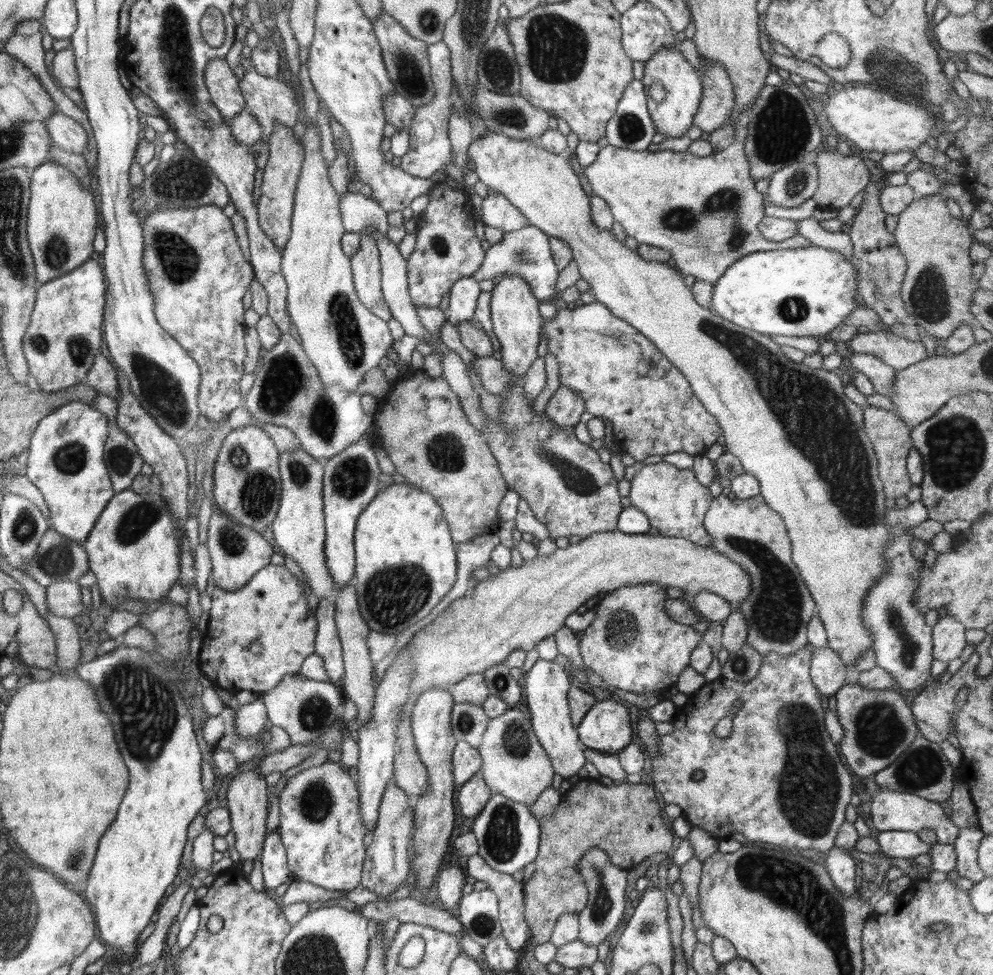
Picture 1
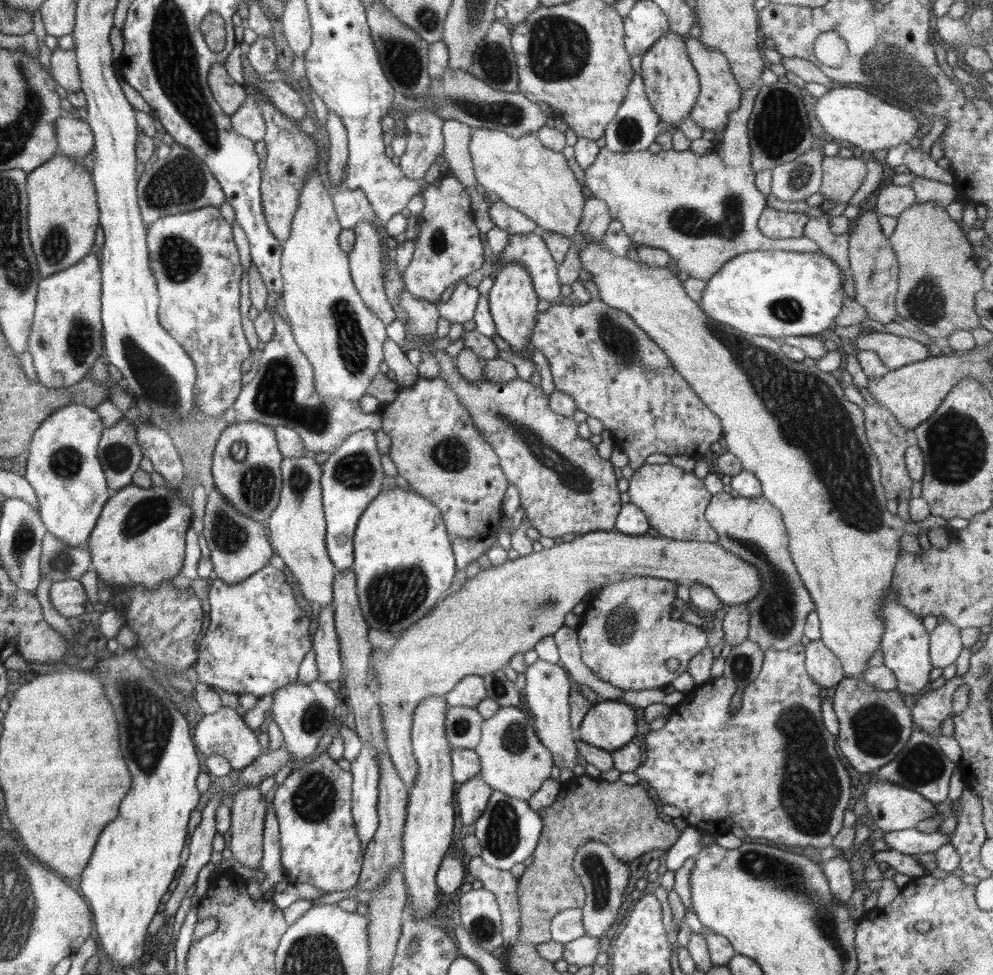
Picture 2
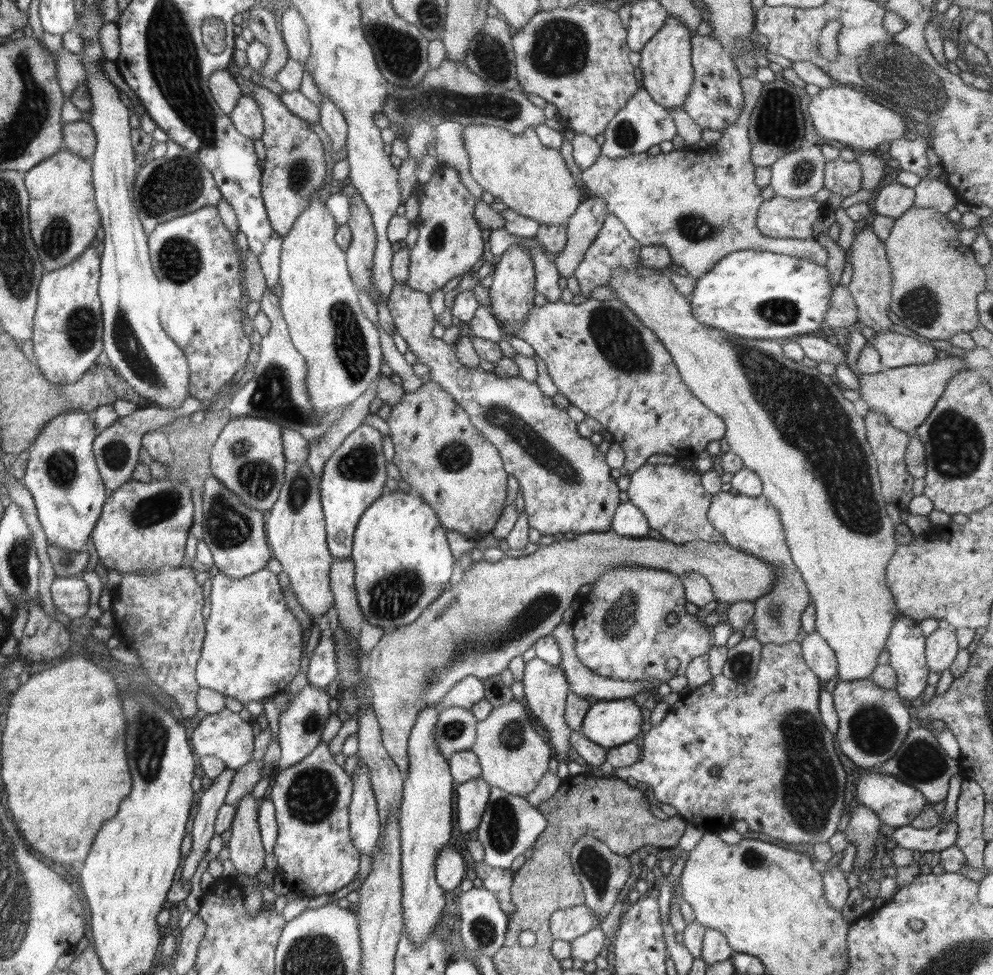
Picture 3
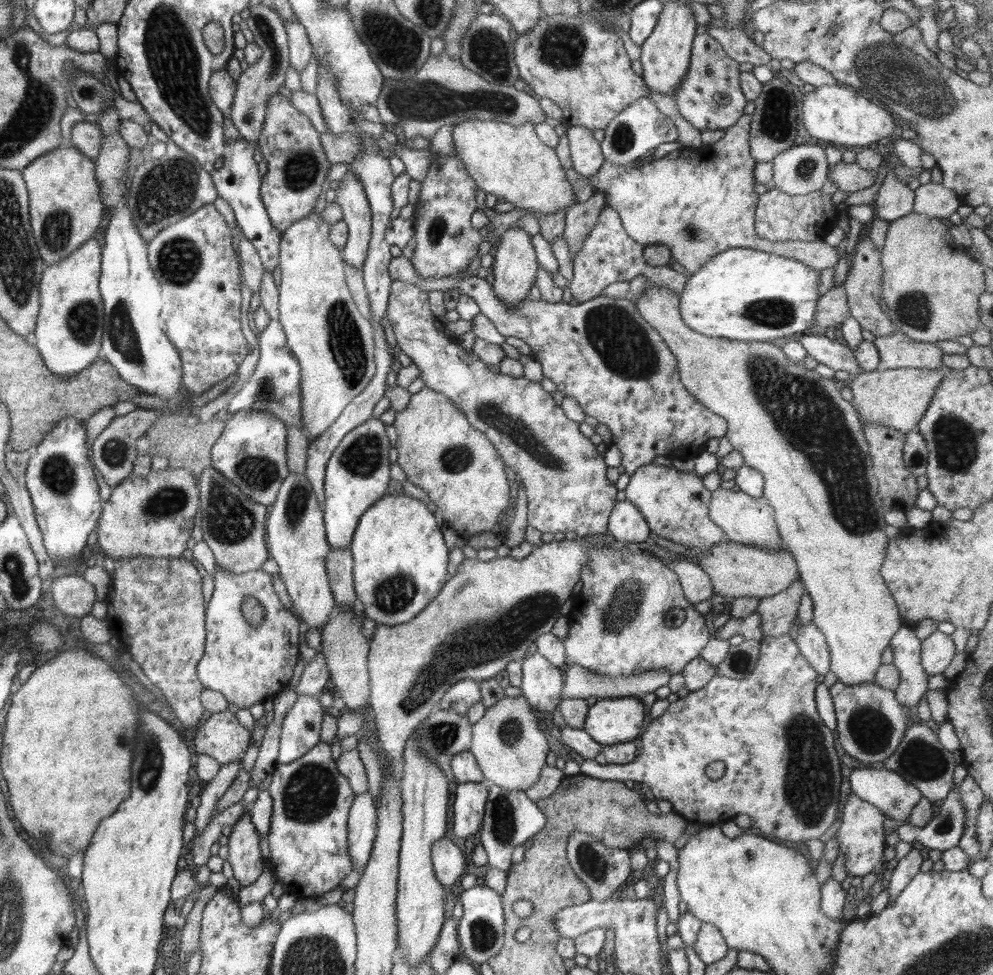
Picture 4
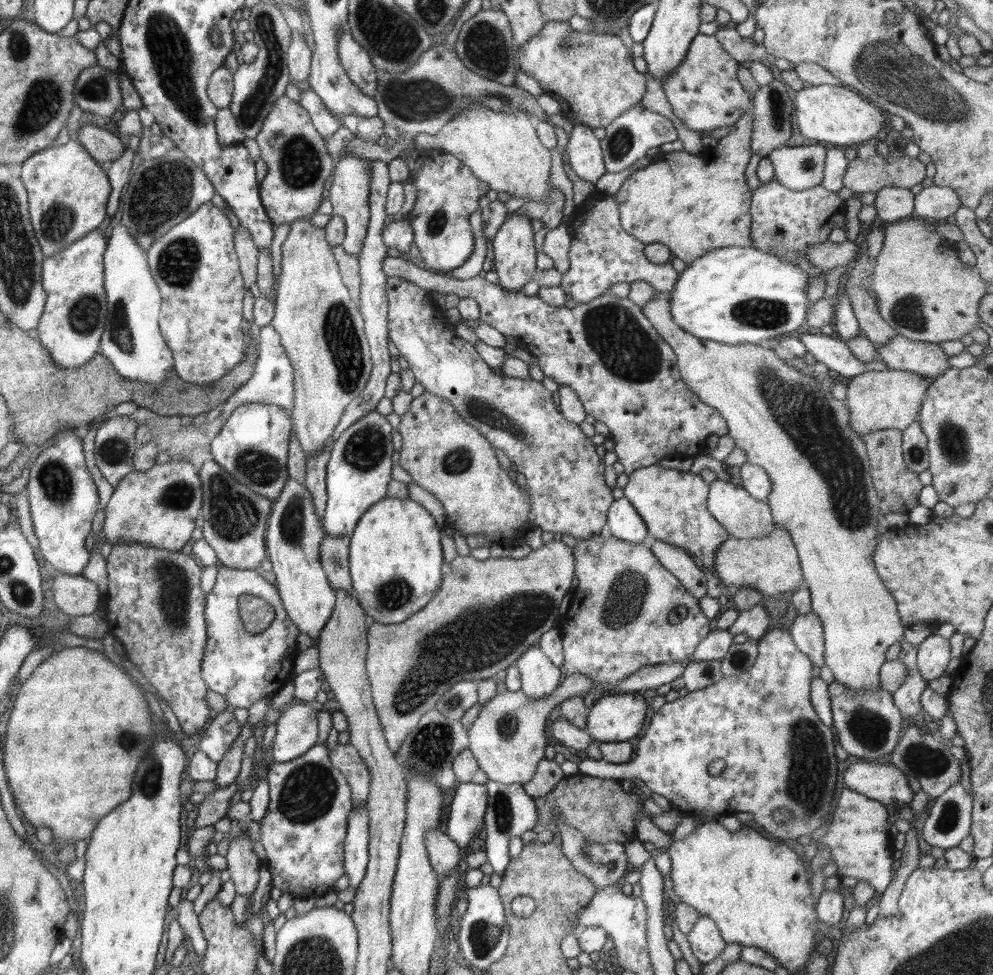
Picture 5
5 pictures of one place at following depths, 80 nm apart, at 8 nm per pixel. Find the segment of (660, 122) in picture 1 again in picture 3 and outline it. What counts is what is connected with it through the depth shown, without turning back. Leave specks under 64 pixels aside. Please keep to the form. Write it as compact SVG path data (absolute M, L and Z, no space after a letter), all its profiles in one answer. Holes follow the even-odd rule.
M667 15L664 26L651 38L639 52L639 67L643 72L643 87L650 97L665 109L682 108L686 97L693 90L694 69L691 63L691 38L694 32L689 30L683 20Z

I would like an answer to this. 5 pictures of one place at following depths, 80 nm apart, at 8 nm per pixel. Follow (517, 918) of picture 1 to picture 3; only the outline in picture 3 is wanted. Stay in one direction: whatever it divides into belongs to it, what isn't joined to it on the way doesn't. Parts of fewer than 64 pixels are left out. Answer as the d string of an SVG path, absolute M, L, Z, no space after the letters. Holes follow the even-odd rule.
M476 862L474 864L476 876L482 879L482 887L493 892L498 899L500 908L507 914L511 914L516 910L515 904L511 901L511 888L513 881L513 873L510 869L494 868L484 862Z

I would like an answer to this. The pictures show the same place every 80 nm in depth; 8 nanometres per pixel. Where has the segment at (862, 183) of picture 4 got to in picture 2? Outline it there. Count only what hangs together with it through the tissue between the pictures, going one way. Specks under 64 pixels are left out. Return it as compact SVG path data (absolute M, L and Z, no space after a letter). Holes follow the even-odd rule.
M825 156L822 162L822 185L819 193L837 204L848 203L866 179L864 157Z

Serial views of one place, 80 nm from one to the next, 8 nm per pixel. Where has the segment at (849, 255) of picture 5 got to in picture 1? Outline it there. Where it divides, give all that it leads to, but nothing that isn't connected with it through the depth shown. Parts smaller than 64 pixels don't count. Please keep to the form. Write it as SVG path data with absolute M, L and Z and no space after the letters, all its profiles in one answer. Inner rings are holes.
M749 110L742 111L736 117L734 142L724 151L712 153L706 157L694 155L688 151L673 152L664 149L660 152L632 151L624 148L606 146L597 154L597 160L582 168L576 158L570 160L570 167L576 175L584 175L589 180L593 191L610 206L615 222L619 222L626 235L634 238L638 244L646 244L670 252L676 261L676 270L682 275L694 276L710 284L716 284L726 269L750 253L761 251L788 250L792 247L812 246L810 240L796 235L792 241L776 243L764 239L759 232L759 224L765 217L766 196L758 192L755 182L750 177L750 164L744 152Z

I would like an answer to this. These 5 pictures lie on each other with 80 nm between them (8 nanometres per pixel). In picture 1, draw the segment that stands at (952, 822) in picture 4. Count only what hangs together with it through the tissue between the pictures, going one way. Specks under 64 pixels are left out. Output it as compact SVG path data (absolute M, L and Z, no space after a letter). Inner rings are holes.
M879 831L877 836L880 850L886 857L913 860L928 854L932 844L926 844L916 832Z

